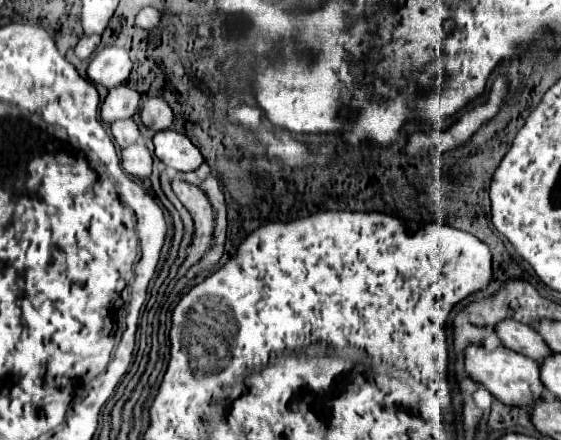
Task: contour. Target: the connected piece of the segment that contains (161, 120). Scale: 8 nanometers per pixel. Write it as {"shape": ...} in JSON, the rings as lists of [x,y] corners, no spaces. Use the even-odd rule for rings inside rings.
{"shape":[[[151,97],[141,107],[141,121],[153,131],[165,131],[173,123],[173,111],[161,97]]]}

